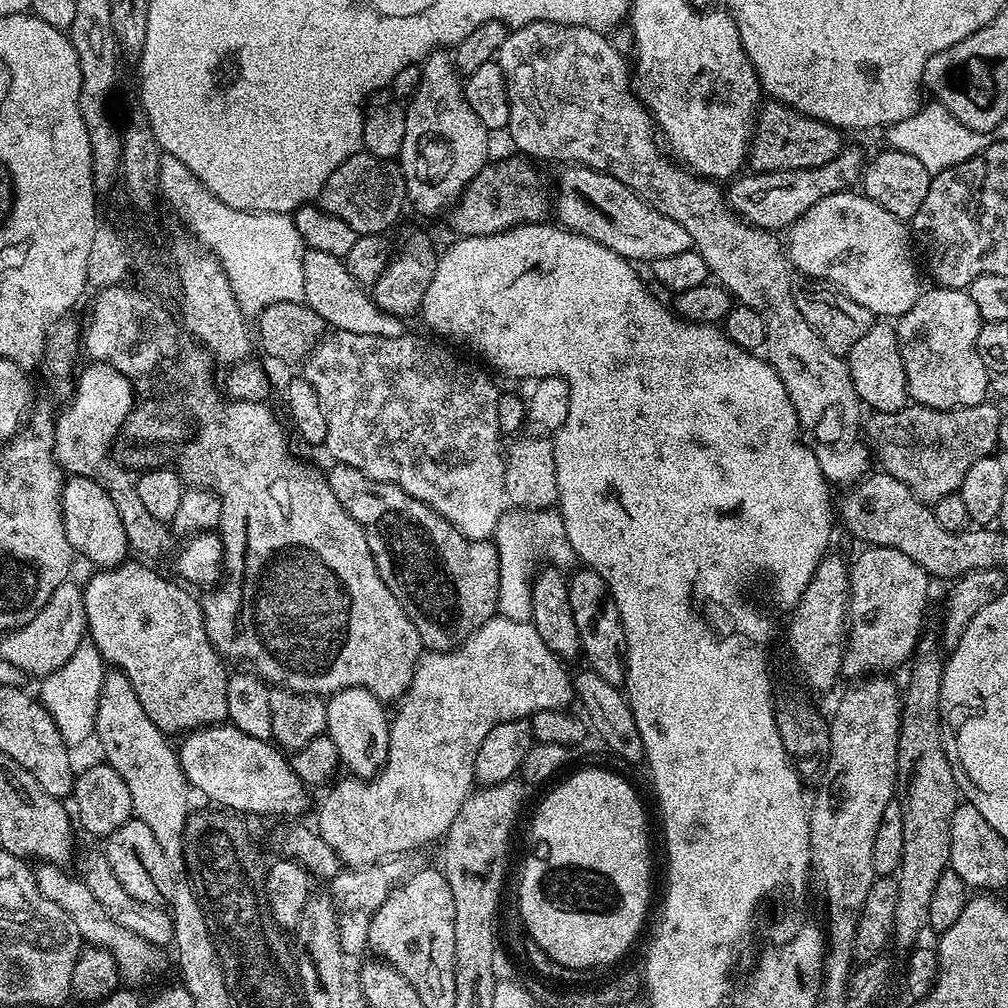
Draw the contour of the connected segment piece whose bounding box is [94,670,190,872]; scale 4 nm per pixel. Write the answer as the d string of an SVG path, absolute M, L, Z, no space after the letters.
M105 671L100 691L96 698L96 731L95 739L100 739L100 748L104 751L103 759L118 774L130 789L132 814L135 819L146 822L162 846L162 854L166 854L166 862L170 870L179 871L180 862L180 830L183 817L190 807L188 792L190 785L180 765L180 758L175 747L168 745L169 737L142 710L142 702L138 702L138 694L134 694L134 686L125 678L123 672Z

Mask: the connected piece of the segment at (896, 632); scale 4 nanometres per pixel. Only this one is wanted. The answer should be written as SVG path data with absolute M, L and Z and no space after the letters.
M868 546L863 549L865 552L857 558L856 561L851 561L850 575L848 578L848 623L846 625L846 643L844 646L844 657L840 663L841 673L846 677L864 678L869 674L884 674L889 670L887 668L896 668L900 663L907 661L909 657L916 651L916 642L922 635L920 627L924 624L924 607L928 604L928 583L930 577L927 572L922 570L922 566L918 566L918 562L910 562L910 558L906 558L906 554L902 554L893 548L882 548L879 546Z

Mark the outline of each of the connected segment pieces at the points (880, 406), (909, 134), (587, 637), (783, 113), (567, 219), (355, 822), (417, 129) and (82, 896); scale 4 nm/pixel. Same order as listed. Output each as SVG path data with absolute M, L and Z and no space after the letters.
M873 322L870 330L854 342L854 346L846 353L850 378L854 378L854 390L858 390L858 398L861 405L867 406L872 412L896 412L909 403L908 383L906 382L906 370L902 362L902 354L898 346L896 329L888 322Z
M935 100L929 104L925 103L914 115L889 125L885 132L889 147L910 154L933 174L964 162L974 154L980 153L993 141L989 133L972 131L969 127L962 125L962 122L958 122L945 107Z
M587 566L577 567L577 572L568 580L570 610L574 610L574 622L578 626L580 647L583 659L588 659L587 667L596 672L606 682L623 685L626 671L624 648L624 627L618 606L606 586L606 582L594 569Z
M768 98L759 105L746 164L753 173L785 172L820 166L838 155L842 147L840 136L841 129L834 125L794 110L780 100Z
M564 166L560 177L556 180L556 216L559 227L569 228L571 232L581 232L586 238L614 250L625 260L651 262L658 258L666 258L669 254L682 254L682 250L692 248L690 234L686 234L683 226L678 226L674 218L666 218L657 208L647 204L637 192L631 192L626 184L618 182L607 172L599 172L596 168L583 166Z
M499 614L491 616L481 628L470 633L457 648L451 648L449 652L425 651L416 662L410 686L395 705L395 708L397 707L396 716L394 712L388 729L390 734L388 757L380 767L380 771L371 778L337 779L327 789L329 792L325 794L324 801L320 804L320 825L318 825L320 837L336 851L336 857L340 860L341 865L347 866L349 869L364 868L367 864L378 864L381 860L403 857L408 854L404 852L412 852L415 848L422 847L427 840L439 841L443 838L450 830L450 822L454 822L454 818L458 818L458 810L462 810L462 802L466 802L466 798L471 796L474 791L474 758L478 754L478 746L482 746L482 738L486 738L486 734L490 734L490 730L494 730L494 726L498 726L502 722L530 718L534 713L542 710L564 710L569 707L568 703L571 700L573 703L572 676L563 667L567 668L560 657L548 649L546 642L542 642L538 630L534 630L532 623L527 620L511 620Z
M433 51L423 61L423 68L420 85L404 110L406 138L402 138L398 163L406 182L407 203L420 212L443 213L455 204L464 193L464 187L489 163L490 133L478 122L478 114L470 110L470 102L464 97L464 80L447 51Z
M40 864L34 872L38 890L46 898L50 898L54 906L70 914L70 922L78 926L81 941L97 948L104 948L112 955L120 971L121 981L132 986L140 986L136 984L150 979L159 970L161 949L155 944L138 938L138 934L126 930L126 926L118 926L118 922L114 922L107 916L106 910L102 910L102 905L94 899L94 894L90 894L90 890L80 881L79 875L69 872L58 864Z

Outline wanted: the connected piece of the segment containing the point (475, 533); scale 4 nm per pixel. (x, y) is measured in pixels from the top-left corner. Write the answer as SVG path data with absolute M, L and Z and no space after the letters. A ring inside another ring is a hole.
M332 330L316 345L308 359L303 361L303 368L302 378L310 382L310 386L314 386L314 391L318 394L318 402L322 402L322 410L326 414L326 438L323 447L328 448L333 461L354 466L354 470L362 470L362 474L378 482L398 485L402 490L406 490L406 494L426 502L426 506L430 506L442 518L446 518L446 522L453 524L466 538L489 539L489 530L496 529L500 521L499 516L506 510L506 497L503 486L504 456L502 446L500 448L502 433L498 426L498 398L501 389L496 388L495 382L487 376L489 373L483 367L475 368L474 365L467 364L456 356L448 356L444 360L443 354L434 345L427 344L420 336L405 334L398 338L382 338L374 334L346 334ZM416 372L418 372L418 426L412 426L412 378L416 382Z

